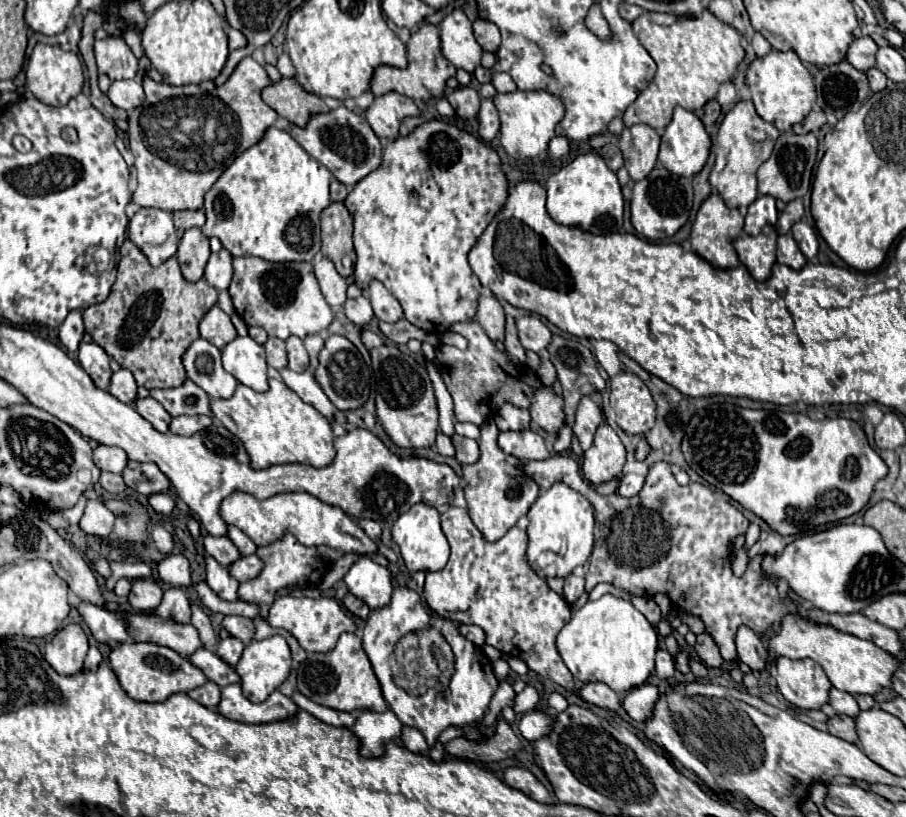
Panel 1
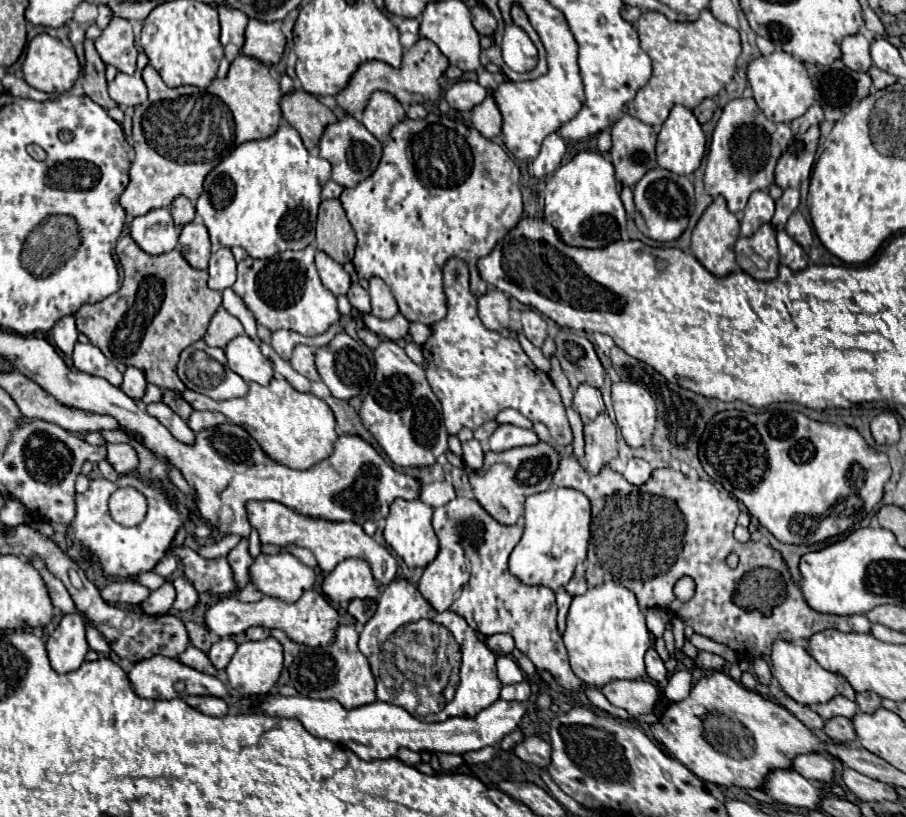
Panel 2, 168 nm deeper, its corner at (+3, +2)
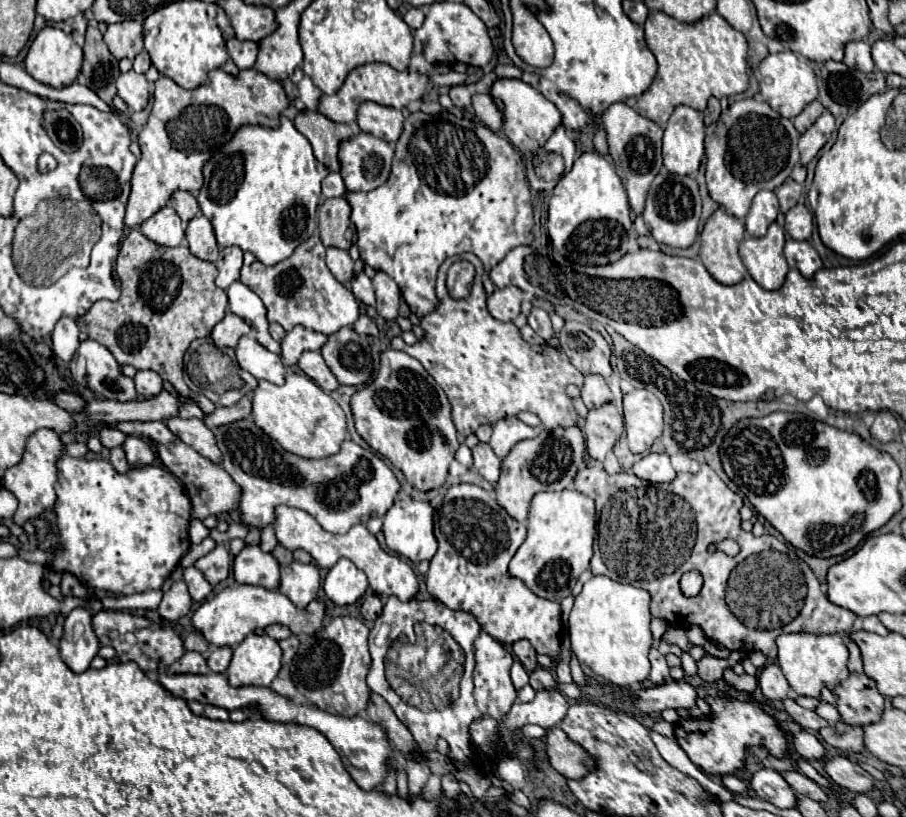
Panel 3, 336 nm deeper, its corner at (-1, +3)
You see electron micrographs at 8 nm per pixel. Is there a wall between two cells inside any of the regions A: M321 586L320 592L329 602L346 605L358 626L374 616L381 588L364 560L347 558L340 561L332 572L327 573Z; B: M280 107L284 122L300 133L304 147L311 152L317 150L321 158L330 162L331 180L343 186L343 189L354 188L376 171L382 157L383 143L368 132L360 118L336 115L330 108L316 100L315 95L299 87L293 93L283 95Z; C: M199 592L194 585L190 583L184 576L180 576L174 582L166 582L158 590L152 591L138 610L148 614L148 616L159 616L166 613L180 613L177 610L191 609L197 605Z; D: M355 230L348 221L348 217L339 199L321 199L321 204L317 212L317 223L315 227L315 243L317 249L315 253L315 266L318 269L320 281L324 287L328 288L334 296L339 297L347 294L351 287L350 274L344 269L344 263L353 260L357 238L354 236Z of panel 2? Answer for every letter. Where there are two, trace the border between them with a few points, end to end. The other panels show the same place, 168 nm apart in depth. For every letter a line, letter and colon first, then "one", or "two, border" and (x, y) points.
A: two, border (376, 599), (370, 597), (364, 599), (357, 598), (345, 604)
B: two, border (340, 115), (323, 130), (317, 150)
C: two, border (172, 582), (175, 589), (175, 599), (172, 605), (173, 611)
D: two, border (317, 251), (324, 251), (333, 259), (343, 264)

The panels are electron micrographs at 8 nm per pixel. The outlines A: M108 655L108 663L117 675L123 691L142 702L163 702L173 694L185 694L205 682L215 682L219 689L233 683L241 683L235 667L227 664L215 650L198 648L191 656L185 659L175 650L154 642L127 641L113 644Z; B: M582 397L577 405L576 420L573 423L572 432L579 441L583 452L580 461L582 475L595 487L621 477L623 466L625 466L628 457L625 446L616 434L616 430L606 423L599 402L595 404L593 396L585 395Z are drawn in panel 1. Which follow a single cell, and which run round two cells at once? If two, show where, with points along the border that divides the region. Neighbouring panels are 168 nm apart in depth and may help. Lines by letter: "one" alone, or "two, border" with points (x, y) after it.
A: two, border (187, 659), (198, 669), (207, 680)
B: two, border (605, 423), (594, 432), (591, 444), (584, 453)

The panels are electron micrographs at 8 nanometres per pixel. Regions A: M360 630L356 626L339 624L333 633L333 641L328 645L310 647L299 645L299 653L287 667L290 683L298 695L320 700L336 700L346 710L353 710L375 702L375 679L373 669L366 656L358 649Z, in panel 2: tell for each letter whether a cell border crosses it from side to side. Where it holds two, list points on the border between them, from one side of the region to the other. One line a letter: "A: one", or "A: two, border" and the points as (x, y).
A: one

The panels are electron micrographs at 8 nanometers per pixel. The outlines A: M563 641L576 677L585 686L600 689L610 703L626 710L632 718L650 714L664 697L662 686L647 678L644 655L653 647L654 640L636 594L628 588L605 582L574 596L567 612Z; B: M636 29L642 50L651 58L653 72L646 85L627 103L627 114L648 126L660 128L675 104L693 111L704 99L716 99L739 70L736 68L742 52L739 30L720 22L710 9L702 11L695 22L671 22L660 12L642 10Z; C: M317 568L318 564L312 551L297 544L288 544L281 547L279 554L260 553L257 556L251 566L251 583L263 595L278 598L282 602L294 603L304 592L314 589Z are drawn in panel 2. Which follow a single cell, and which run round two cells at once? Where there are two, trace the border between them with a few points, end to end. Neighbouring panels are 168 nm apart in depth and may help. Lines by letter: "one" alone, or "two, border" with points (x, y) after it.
A: two, border (646, 678), (614, 679), (600, 689)
B: one
C: two, border (281, 552), (289, 552), (295, 555), (315, 570)

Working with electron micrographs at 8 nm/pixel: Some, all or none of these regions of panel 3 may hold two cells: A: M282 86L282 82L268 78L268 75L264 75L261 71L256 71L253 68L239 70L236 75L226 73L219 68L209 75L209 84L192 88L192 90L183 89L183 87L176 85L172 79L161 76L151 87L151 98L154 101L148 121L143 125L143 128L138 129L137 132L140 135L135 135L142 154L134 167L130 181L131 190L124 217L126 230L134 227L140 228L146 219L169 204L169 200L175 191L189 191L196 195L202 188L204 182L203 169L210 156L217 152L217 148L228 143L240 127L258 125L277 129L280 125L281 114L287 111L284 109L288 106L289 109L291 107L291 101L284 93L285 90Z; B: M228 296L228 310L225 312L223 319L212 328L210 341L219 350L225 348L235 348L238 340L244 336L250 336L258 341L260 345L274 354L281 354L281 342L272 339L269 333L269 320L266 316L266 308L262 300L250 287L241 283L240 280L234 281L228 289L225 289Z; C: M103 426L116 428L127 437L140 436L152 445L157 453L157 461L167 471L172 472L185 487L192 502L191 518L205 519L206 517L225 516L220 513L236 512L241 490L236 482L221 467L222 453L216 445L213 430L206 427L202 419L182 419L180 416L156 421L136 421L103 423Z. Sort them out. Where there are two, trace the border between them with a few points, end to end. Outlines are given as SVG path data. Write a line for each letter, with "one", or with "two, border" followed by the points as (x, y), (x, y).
A: one
B: two, border (228, 310), (237, 314), (248, 325), (249, 335)
C: two, border (165, 422), (183, 442), (206, 458), (220, 464)

